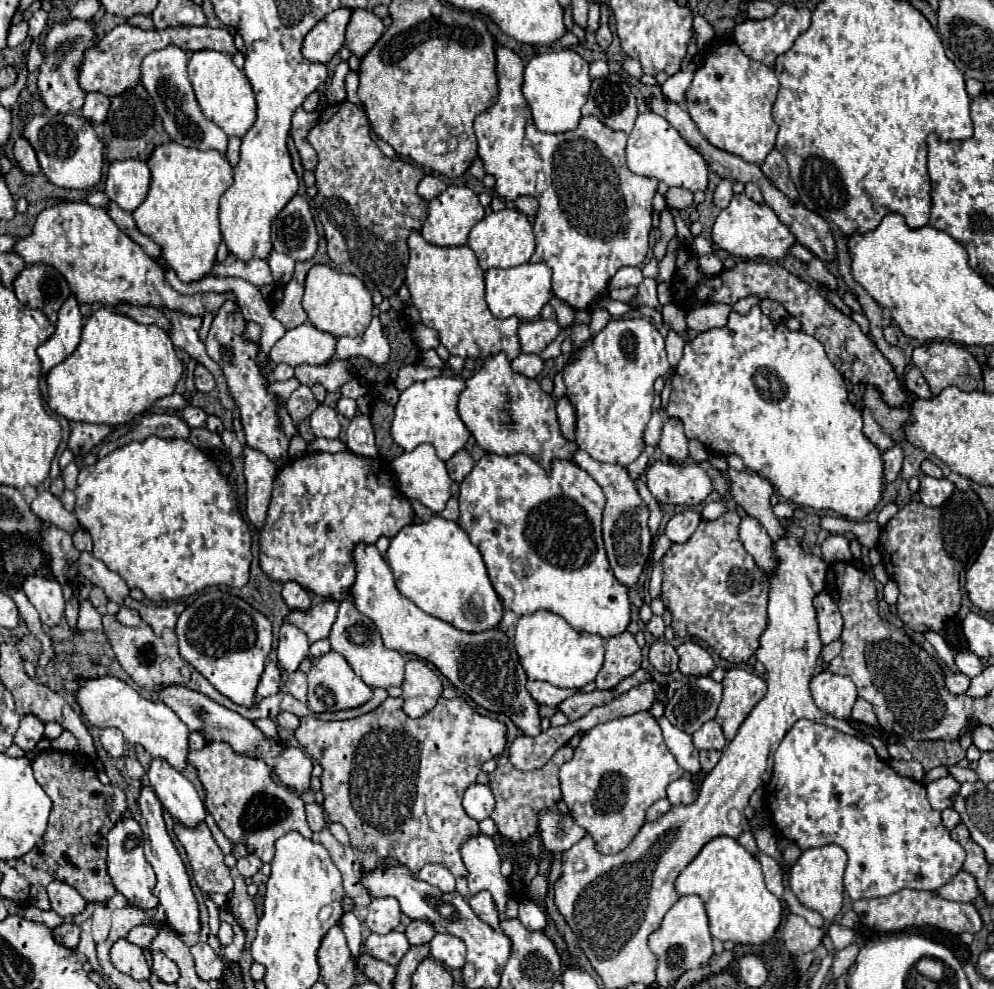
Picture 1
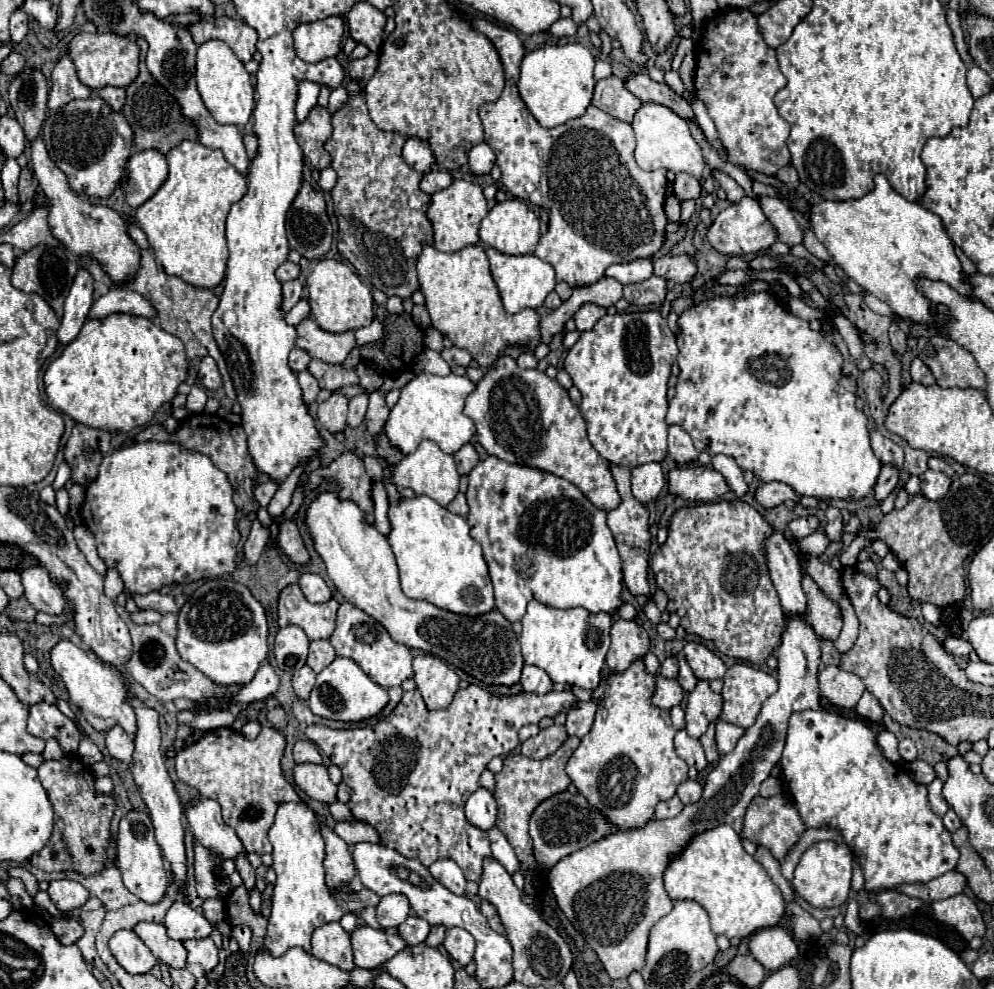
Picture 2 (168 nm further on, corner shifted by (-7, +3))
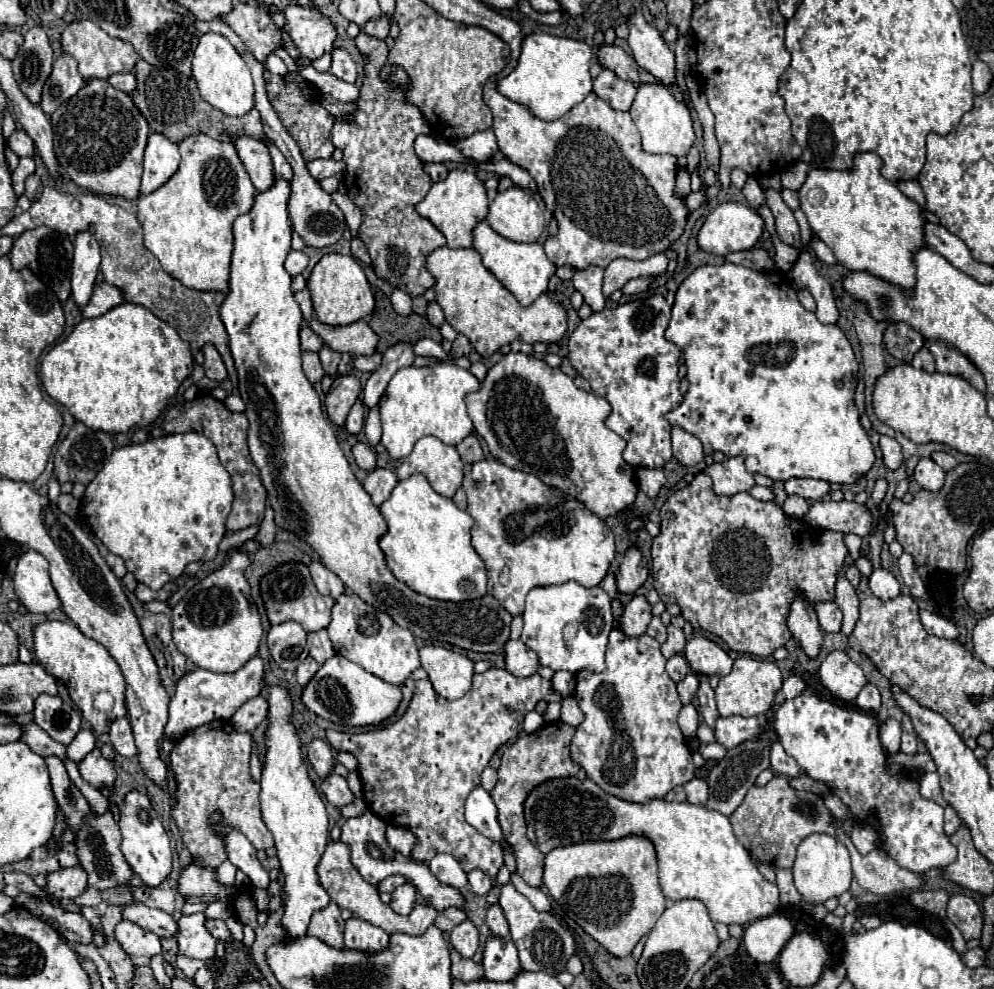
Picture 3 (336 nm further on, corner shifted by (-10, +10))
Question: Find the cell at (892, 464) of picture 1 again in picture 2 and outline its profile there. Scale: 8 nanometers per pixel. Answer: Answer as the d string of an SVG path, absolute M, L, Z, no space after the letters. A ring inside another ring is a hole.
M884 464L882 472L880 472L878 480L876 480L876 486L874 486L876 500L880 500L880 502L886 500L888 494L896 488L898 480L900 480L900 468L894 466L894 464Z

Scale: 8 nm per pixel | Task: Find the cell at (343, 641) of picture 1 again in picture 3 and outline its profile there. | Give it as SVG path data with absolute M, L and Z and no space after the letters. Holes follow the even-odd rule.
M343 593L335 599L327 633L335 653L355 661L365 671L391 685L401 685L419 667L419 653L413 633L405 627L399 627L387 613L367 605L353 593Z

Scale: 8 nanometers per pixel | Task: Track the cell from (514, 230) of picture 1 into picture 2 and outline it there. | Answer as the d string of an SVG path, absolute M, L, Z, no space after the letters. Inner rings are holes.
M506 200L506 202L498 202L488 214L486 218L480 222L480 242L486 248L494 248L502 254L508 256L524 256L524 254L532 254L538 246L538 238L540 238L540 228L538 228L538 216L522 202L522 200Z

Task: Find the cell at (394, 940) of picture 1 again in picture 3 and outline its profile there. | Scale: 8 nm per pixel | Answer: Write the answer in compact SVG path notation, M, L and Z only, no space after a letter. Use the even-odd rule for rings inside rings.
M351 917L345 923L345 947L347 949L361 949L361 951L381 951L389 945L389 935L371 925L369 921L363 921L359 917Z

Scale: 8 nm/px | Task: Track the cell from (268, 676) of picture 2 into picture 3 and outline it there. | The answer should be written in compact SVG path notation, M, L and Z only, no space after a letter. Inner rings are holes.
M259 655L251 657L239 671L235 673L213 673L207 669L187 671L177 683L175 695L169 703L169 723L165 727L167 737L181 737L187 731L205 725L213 719L231 719L231 715L251 697L259 695L263 685L263 661Z

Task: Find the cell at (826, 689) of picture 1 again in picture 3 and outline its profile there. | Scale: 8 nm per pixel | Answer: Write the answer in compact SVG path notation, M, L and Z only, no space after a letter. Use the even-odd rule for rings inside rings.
M843 651L829 653L819 667L819 675L823 685L843 701L853 701L867 683L861 667L855 665Z

